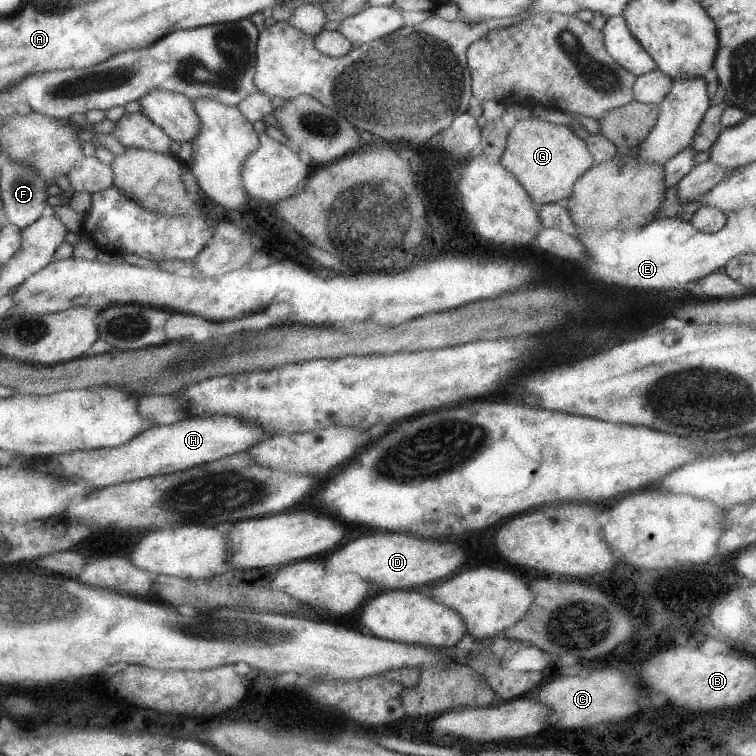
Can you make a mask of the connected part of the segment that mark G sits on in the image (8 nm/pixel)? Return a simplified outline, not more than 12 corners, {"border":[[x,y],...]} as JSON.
{"border":[[567,126],[508,130],[500,165],[533,203],[563,203],[596,163]]}

